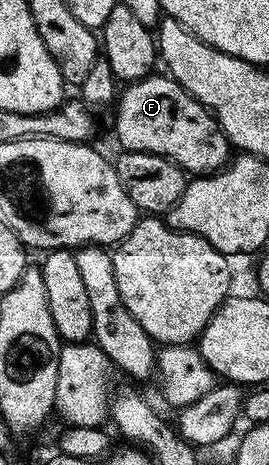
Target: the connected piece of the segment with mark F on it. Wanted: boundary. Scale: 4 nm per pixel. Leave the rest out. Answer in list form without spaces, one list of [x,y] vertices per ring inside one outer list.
[[[151,75],[127,84],[121,90],[116,101],[118,114],[114,117],[114,133],[118,136],[121,148],[127,153],[144,151],[152,155],[167,157],[169,161],[177,163],[190,175],[205,175],[216,173],[232,157],[232,146],[224,131],[218,126],[218,121],[199,103],[191,93],[186,93],[180,83],[176,83],[169,75]]]

